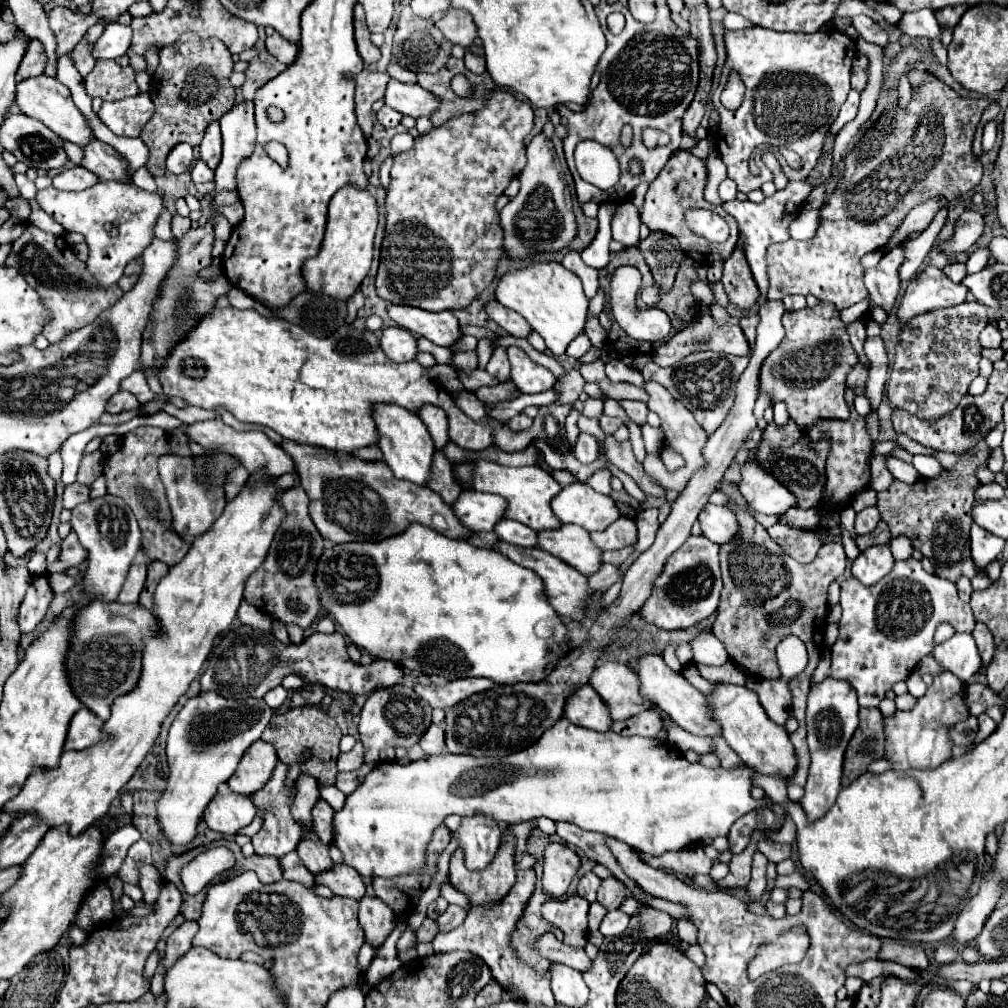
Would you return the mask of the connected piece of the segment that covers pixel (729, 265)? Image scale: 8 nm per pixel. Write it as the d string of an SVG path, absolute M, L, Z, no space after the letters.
M740 234L738 244L736 244L736 250L724 262L722 284L724 284L724 290L726 290L728 298L736 306L740 306L742 310L748 310L758 300L760 292L758 292L758 286L756 286L754 276L750 272L750 266L746 264L746 256L744 256L744 250L742 250L742 242L744 240L742 240L742 234Z

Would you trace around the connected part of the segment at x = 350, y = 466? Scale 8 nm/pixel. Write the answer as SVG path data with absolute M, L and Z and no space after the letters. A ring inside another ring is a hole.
M282 440L280 448L284 448L296 462L300 484L310 498L310 518L322 538L332 540L334 544L380 542L402 534L414 522L432 526L432 518L436 514L446 520L446 534L450 538L466 540L474 534L462 526L452 506L448 506L434 490L414 486L414 482L398 482L382 462L362 462L352 454L330 454L328 450L290 440Z

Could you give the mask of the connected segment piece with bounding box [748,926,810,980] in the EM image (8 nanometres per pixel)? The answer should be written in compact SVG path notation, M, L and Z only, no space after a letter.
M794 926L778 934L776 940L760 944L756 956L748 964L748 978L756 980L784 964L800 962L806 956L810 938L804 926Z

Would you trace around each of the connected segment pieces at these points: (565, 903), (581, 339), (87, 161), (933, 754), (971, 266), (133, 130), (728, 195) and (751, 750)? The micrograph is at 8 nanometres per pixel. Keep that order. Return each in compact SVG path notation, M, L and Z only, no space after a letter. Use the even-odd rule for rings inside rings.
M572 894L564 900L548 898L542 904L542 916L556 928L562 928L564 944L574 948L584 948L588 934L588 922L586 922L588 906L590 904L578 894Z
M580 334L570 346L568 346L568 356L572 356L572 358L580 358L580 356L584 356L588 350L592 348L592 342L590 342L590 338L586 336L586 334Z
M94 140L94 142L90 142L90 146L84 148L82 166L88 168L90 172L94 172L98 176L98 180L102 180L102 182L108 182L108 180L130 182L128 162L124 160L124 156L100 140Z
M942 672L934 678L934 684L929 686L926 693L918 698L916 706L912 710L900 712L896 710L894 716L884 716L884 758L892 762L892 770L926 770L926 768L938 768L942 762L952 758L952 740L948 736L950 728L956 722L962 722L970 716L968 706L964 704L962 694L962 682L960 678L954 678L950 672Z
M978 248L978 250L974 250L974 252L970 254L968 262L966 262L968 274L982 270L982 268L988 264L988 258L990 258L990 250L988 250L988 248Z
M148 94L124 98L118 102L104 102L98 118L118 136L140 136L142 126L152 118L154 104Z
M726 178L722 184L720 184L720 198L726 202L726 200L734 200L736 198L736 184L734 184L734 180L730 180L730 178Z
M716 684L714 694L708 696L708 708L714 710L714 716L722 724L724 740L742 758L742 762L746 762L746 766L750 766L758 774L780 776L784 780L794 776L796 754L788 732L766 718L766 712L762 710L762 706L758 706L758 698L754 698L750 690L736 684Z

